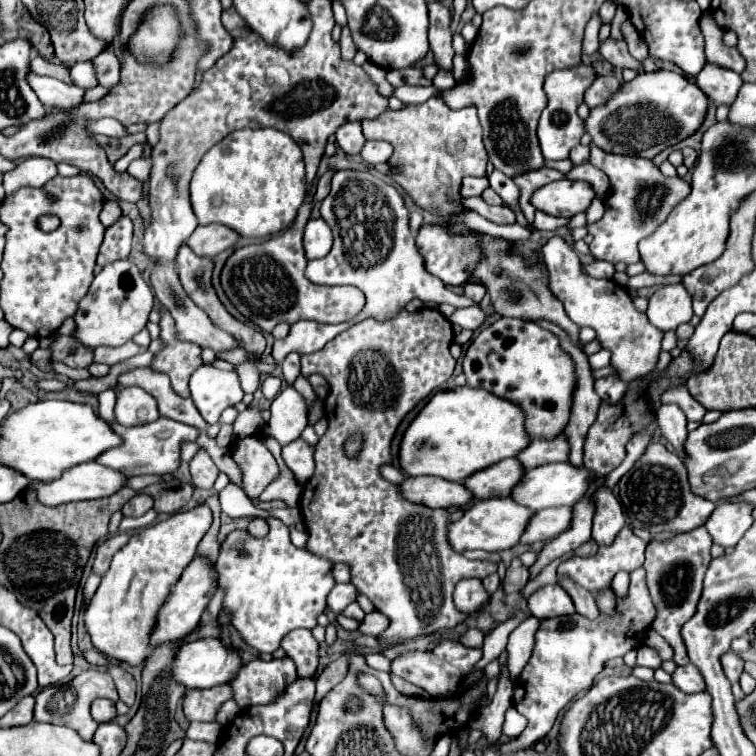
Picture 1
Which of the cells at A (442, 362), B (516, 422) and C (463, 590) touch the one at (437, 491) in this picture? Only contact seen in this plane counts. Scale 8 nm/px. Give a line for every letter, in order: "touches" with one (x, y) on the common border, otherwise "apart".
A: touches (417, 503)
B: touches (434, 476)
C: apart

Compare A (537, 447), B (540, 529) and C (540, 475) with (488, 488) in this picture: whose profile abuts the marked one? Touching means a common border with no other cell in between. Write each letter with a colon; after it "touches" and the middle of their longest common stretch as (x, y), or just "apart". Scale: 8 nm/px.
A: touches (520, 463)
B: apart
C: touches (517, 482)

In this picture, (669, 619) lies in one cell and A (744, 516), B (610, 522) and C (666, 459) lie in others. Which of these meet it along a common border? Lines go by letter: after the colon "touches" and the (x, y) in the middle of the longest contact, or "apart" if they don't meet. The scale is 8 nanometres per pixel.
A: touches (709, 534)
B: apart
C: touches (689, 530)

